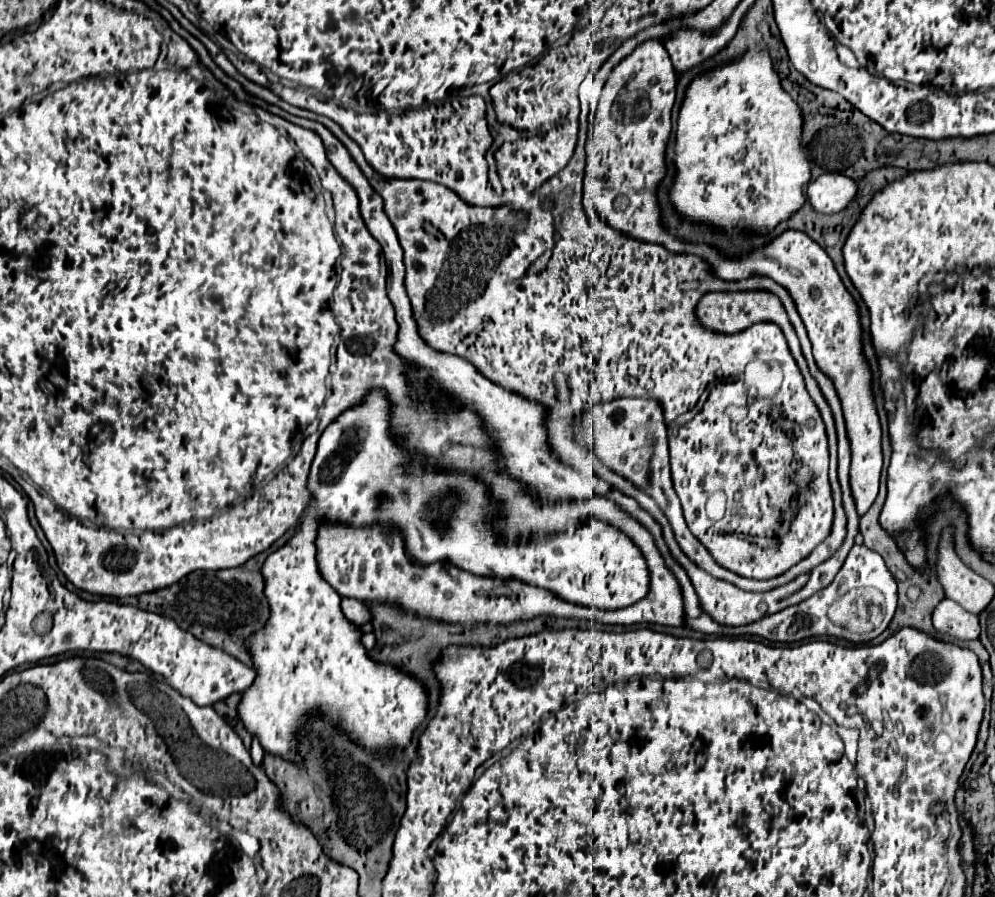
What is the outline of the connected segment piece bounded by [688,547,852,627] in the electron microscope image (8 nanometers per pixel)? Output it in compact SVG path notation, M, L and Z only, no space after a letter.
M840 547L826 563L822 563L822 565L816 567L816 569L812 569L810 575L802 575L802 577L798 577L796 581L792 581L790 585L784 585L784 587L774 589L774 591L770 591L770 593L746 593L746 591L740 591L738 587L734 587L734 585L730 585L730 583L716 581L714 577L710 577L710 575L706 575L706 573L698 573L698 575L696 575L696 573L688 573L688 577L690 577L690 581L692 581L694 589L696 589L696 595L698 595L698 599L700 599L702 611L704 611L706 615L710 615L716 623L728 625L728 627L750 625L750 623L754 623L754 621L758 621L758 619L762 619L762 617L766 617L766 615L772 615L772 613L778 613L778 611L790 607L790 605L794 605L794 603L802 603L802 601L808 599L810 595L814 595L814 593L818 593L820 589L828 587L828 583L830 583L830 581L836 577L836 573L840 571L840 567L842 567L842 563L844 563L844 559L846 559L846 555L848 555L850 549L852 549L852 547Z

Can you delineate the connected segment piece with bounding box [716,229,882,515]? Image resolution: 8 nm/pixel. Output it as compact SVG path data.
M786 229L782 235L772 239L768 245L758 247L740 257L722 255L722 263L716 275L728 281L746 279L750 275L768 275L780 285L784 285L794 297L796 309L806 325L808 337L812 341L812 351L818 367L832 377L838 397L842 401L848 439L852 447L852 467L850 485L856 499L856 509L864 515L878 495L880 471L882 471L882 445L880 445L880 419L876 411L876 399L872 393L872 369L862 349L862 323L860 307L856 299L844 287L832 259L802 231Z

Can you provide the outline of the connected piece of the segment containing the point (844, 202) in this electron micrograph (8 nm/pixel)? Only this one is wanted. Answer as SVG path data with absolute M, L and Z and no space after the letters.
M826 173L808 183L808 201L814 211L822 215L834 215L836 211L844 211L858 193L858 185L854 179L838 173Z

